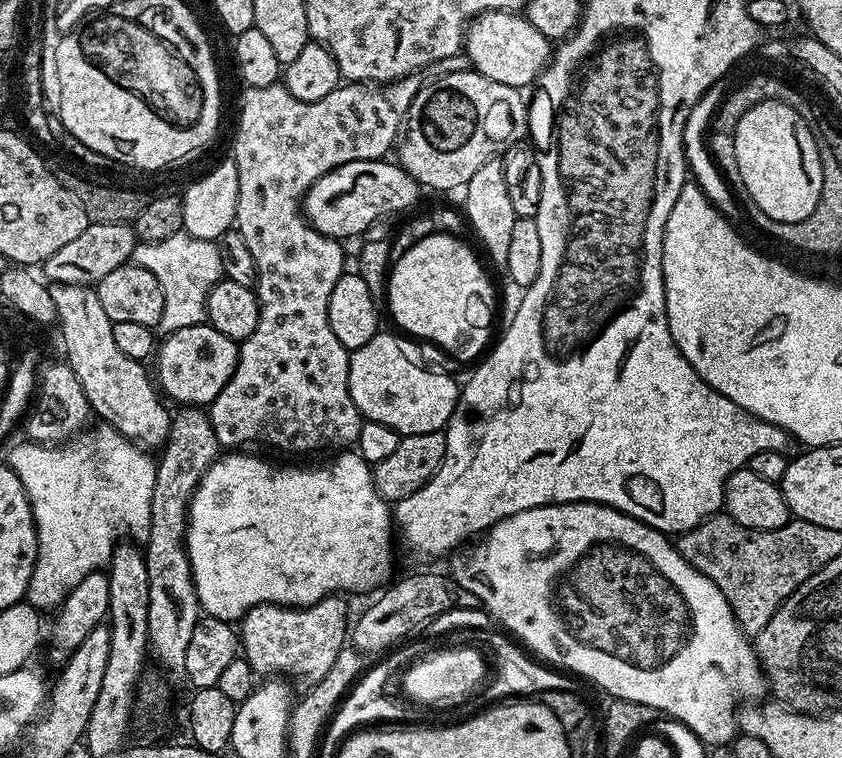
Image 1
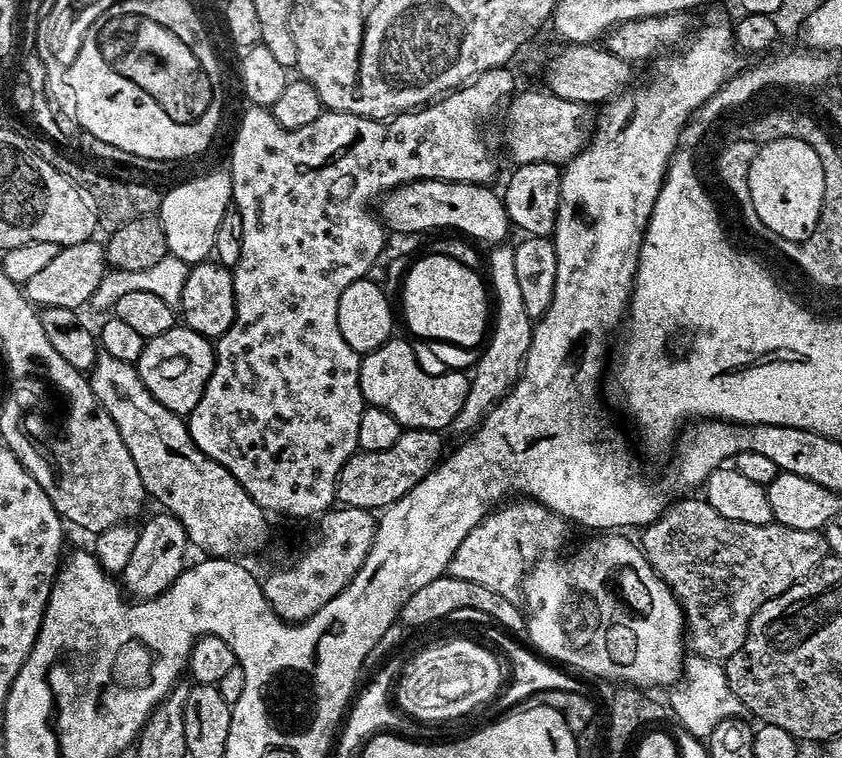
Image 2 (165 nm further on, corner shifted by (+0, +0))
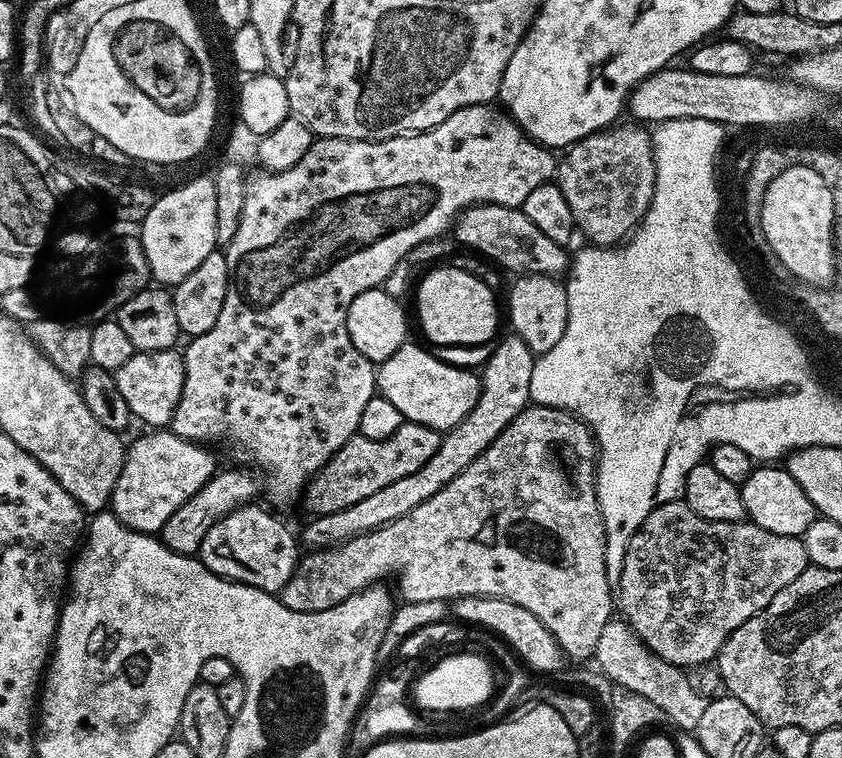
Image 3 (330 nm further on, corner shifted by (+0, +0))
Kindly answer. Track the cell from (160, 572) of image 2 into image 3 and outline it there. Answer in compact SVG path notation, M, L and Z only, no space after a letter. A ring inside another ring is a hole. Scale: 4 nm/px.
M231 467L225 472L224 469L217 471L216 475L208 479L206 486L202 486L202 490L198 490L198 494L194 494L194 498L186 498L186 502L182 502L182 506L178 506L178 510L174 510L174 514L170 514L170 518L166 518L166 526L162 526L158 536L170 550L183 556L196 556L202 546L202 538L206 538L206 530L210 530L210 526L214 526L214 522L218 522L235 508L251 504L257 499L256 484L258 488L258 480L252 477L255 475L247 467Z

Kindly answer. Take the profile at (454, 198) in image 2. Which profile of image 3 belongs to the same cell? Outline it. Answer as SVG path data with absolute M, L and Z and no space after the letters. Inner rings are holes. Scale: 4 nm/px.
M473 204L460 213L454 225L455 232L457 238L468 247L465 249L487 258L501 269L509 268L512 274L559 277L570 268L570 256L565 245L546 238L546 234L542 234L520 208Z

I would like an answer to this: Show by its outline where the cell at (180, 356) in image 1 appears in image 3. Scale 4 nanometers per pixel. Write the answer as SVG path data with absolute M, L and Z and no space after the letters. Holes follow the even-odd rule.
M167 348L157 352L135 352L114 374L116 389L122 398L126 398L126 406L130 406L133 417L137 421L148 424L149 429L164 430L171 425L174 410L178 410L178 398L182 398L182 382L184 381L184 358L176 348Z

